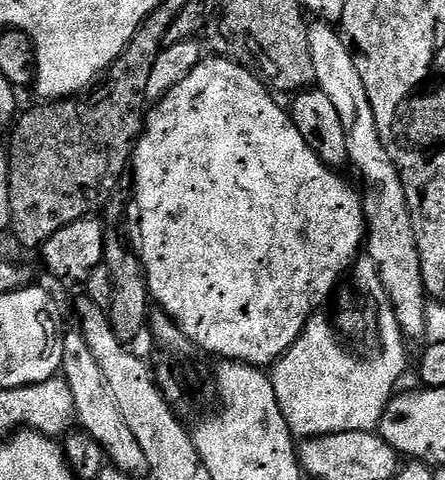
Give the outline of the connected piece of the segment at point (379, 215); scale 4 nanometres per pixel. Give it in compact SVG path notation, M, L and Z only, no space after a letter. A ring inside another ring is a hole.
M315 20L308 25L307 35L309 56L313 56L315 86L325 92L325 96L329 96L329 101L337 107L337 113L341 115L341 128L345 128L350 165L355 165L363 177L361 197L366 257L379 266L387 302L390 309L395 311L404 339L422 339L427 332L429 298L421 280L421 256L417 256L417 240L407 207L405 188L393 160L389 160L389 152L385 152L385 144L381 144L377 120L373 120L373 108L369 108L369 96L365 96L365 84L361 84L361 75L358 74L353 56L349 48L345 48L338 29L322 20Z

